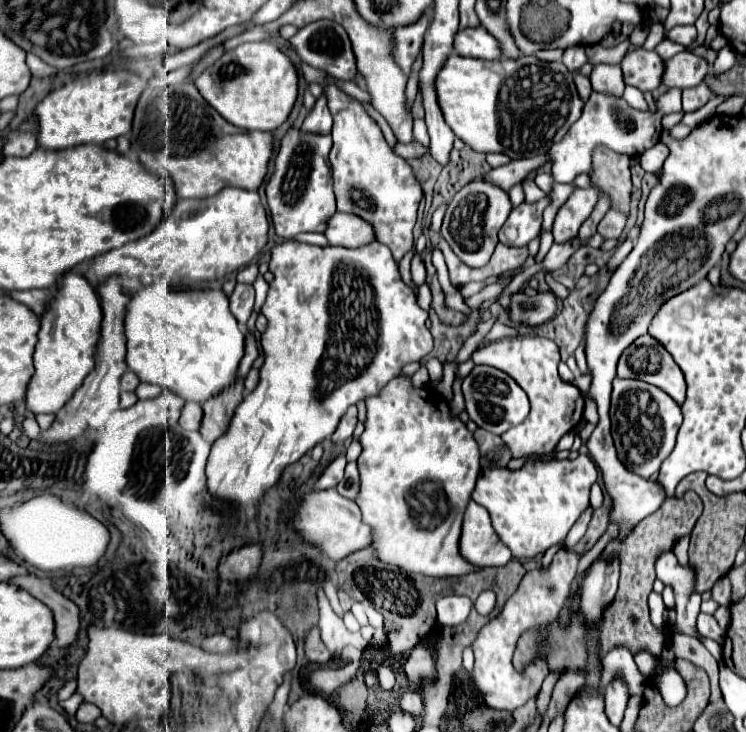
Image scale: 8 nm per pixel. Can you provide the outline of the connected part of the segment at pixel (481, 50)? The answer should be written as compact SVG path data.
M482 27L458 29L454 35L454 51L464 57L476 59L498 59L498 41L492 41L490 33Z

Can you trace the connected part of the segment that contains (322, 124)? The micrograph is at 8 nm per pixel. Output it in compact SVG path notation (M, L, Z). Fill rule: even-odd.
M324 93L316 99L312 111L306 115L302 129L306 129L308 133L330 133L332 131L332 115L328 111Z

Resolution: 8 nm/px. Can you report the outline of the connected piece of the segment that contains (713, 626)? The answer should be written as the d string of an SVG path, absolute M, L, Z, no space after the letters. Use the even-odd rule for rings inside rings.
M700 613L700 615L698 615L696 629L698 629L704 637L710 637L710 639L714 639L714 641L719 644L724 640L725 631L716 623L714 617L710 617L710 615L706 615L706 613Z

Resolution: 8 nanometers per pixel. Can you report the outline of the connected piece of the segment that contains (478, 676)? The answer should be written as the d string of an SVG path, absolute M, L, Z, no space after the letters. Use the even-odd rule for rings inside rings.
M560 549L554 555L550 569L526 573L524 579L520 581L520 587L514 593L514 597L510 597L510 601L506 601L502 613L498 613L492 621L488 621L480 629L480 633L474 641L476 661L474 661L474 669L470 671L470 677L472 677L474 687L482 693L482 699L490 709L514 711L514 709L522 707L528 699L534 699L538 695L542 681L548 675L548 663L544 663L544 659L536 659L538 663L528 663L522 673L516 671L512 667L512 655L516 649L516 641L524 631L544 629L558 617L558 611L562 609L562 605L568 597L568 591L570 591L570 583L576 575L578 561L580 561L580 557L576 553Z

